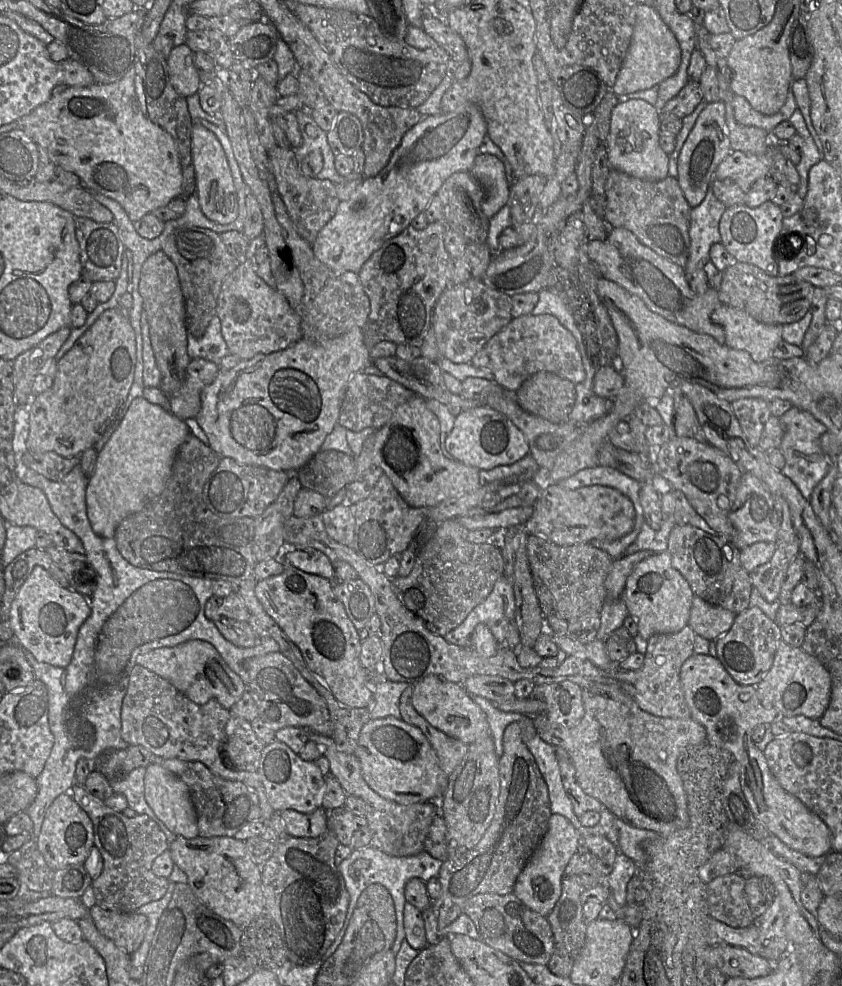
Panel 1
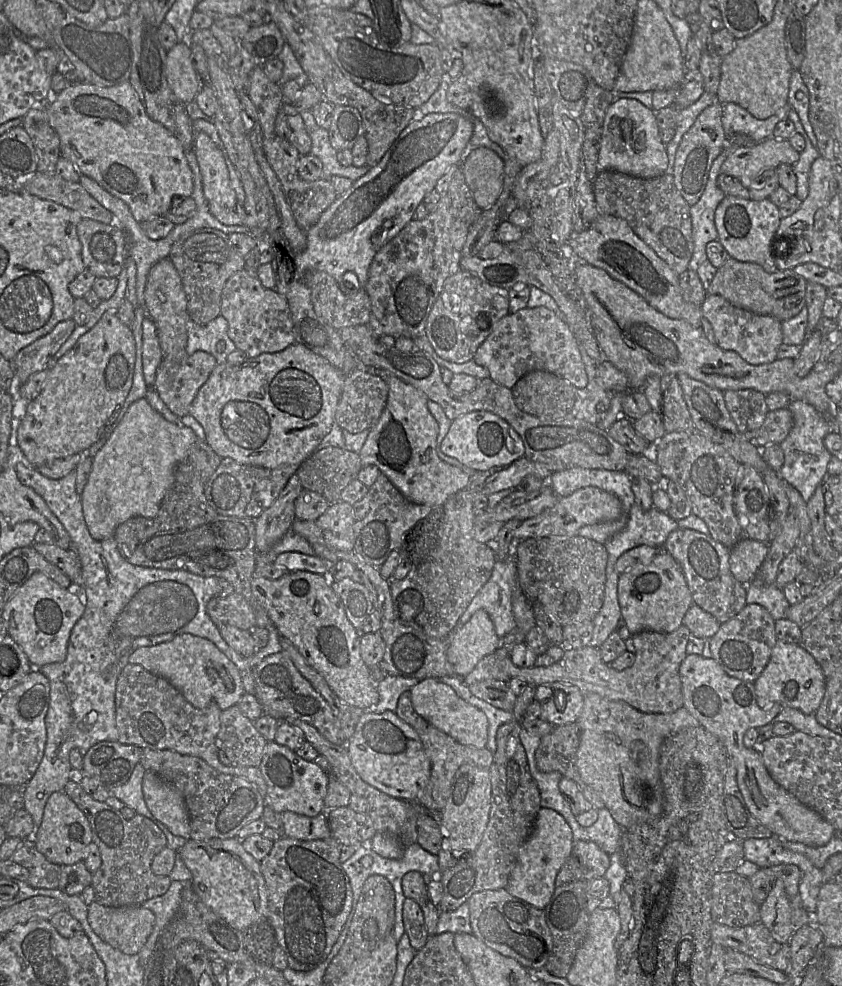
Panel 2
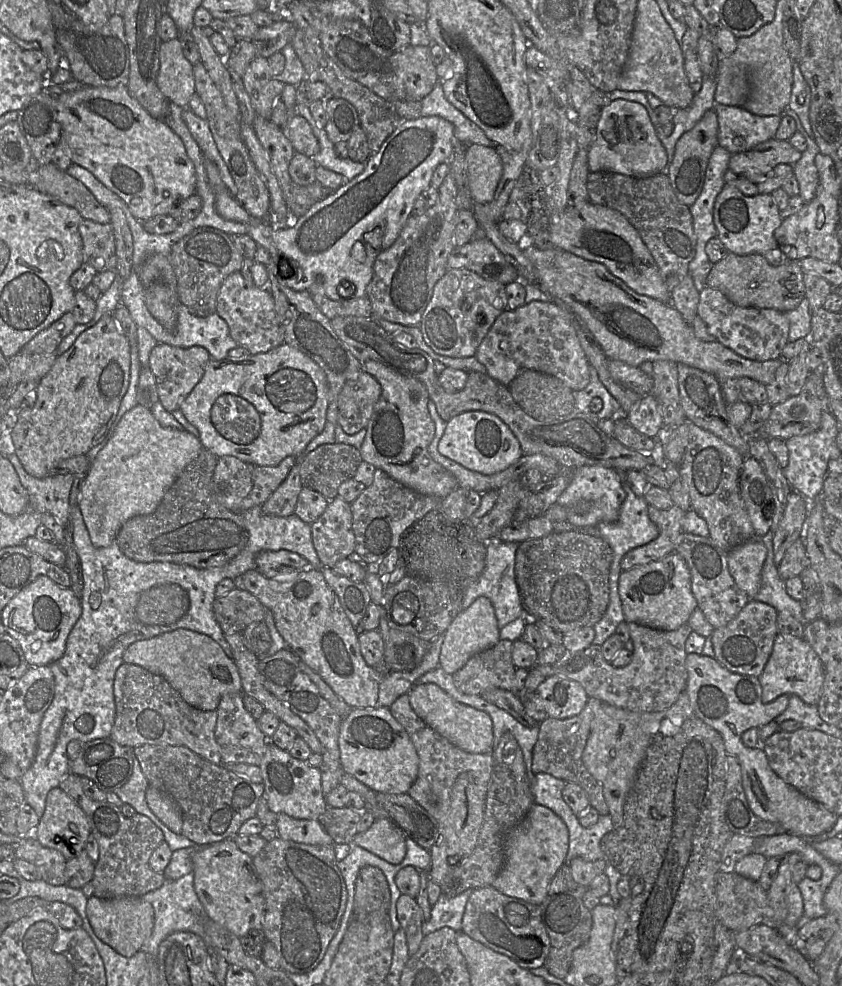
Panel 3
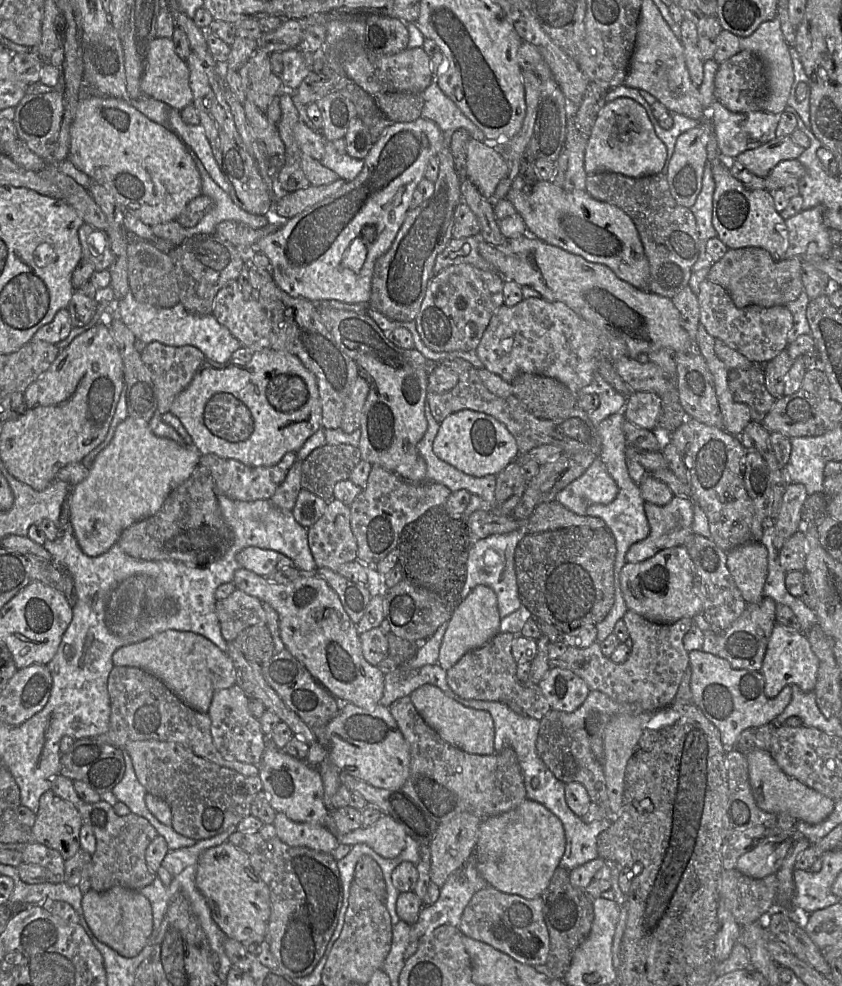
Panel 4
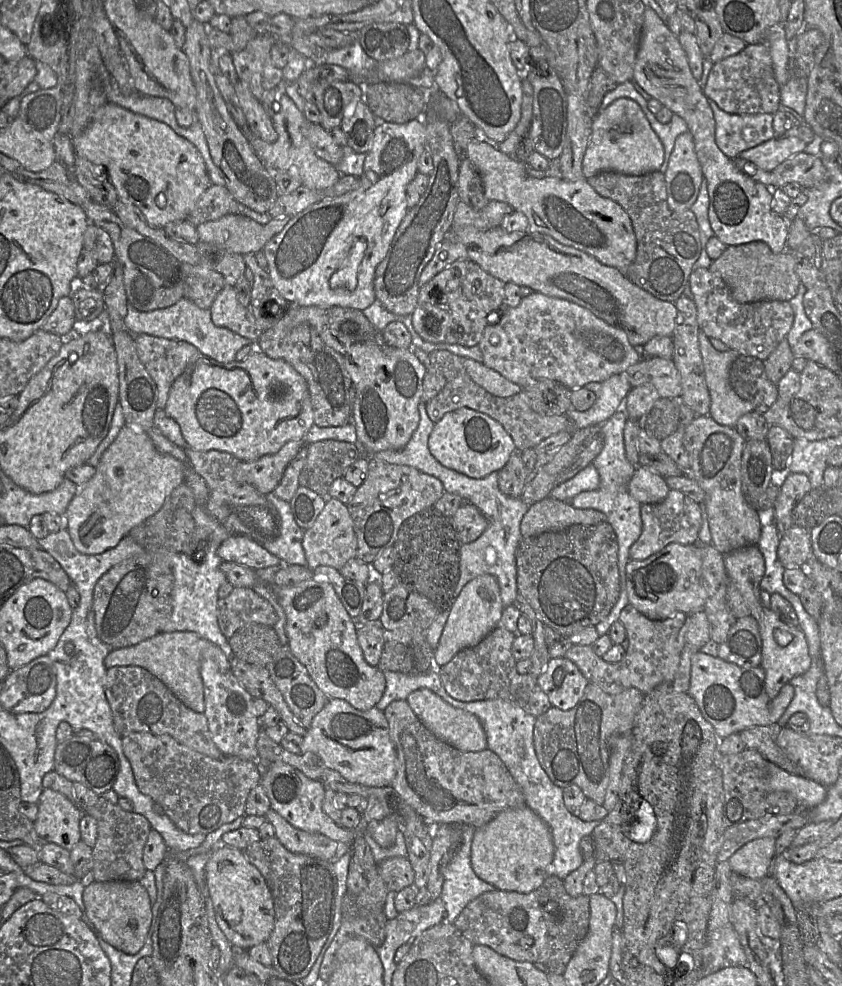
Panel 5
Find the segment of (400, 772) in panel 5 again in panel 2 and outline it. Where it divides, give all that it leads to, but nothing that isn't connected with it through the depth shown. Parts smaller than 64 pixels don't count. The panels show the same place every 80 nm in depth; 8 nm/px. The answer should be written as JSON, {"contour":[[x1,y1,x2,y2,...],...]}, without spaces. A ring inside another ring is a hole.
{"contour":[[410,691,401,694,395,714,406,724,410,725,418,734,424,751,431,762,431,775,425,789,419,794,417,802,430,811,441,812,445,807,451,787,452,779,463,764,471,764,481,768,490,769,493,763,493,755,487,748,477,749,458,743,449,735,435,728,422,718,413,708]]}

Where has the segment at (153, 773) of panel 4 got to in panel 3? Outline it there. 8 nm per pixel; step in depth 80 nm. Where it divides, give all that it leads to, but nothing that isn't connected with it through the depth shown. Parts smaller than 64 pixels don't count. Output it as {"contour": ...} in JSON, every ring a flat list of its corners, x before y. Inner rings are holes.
{"contour":[[146,744,134,747,134,755,149,785,166,792,176,801,183,819,181,835,197,846,234,838,241,825,256,816,259,800,264,795,263,784,222,769,184,746]]}

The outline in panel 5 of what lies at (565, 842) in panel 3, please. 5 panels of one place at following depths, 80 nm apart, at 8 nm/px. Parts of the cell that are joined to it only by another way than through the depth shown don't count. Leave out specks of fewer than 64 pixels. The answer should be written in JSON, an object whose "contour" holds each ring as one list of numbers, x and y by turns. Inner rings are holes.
{"contour":[[527,805,507,809,486,825,476,828,471,848,475,874,496,889,529,893,538,890,548,875,554,843,546,822]]}

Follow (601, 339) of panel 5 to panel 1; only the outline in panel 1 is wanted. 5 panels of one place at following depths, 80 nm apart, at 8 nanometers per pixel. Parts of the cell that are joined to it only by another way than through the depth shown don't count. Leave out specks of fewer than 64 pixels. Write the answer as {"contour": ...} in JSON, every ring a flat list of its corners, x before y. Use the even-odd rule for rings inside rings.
{"contour":[[551,314,523,315,513,318,495,334,472,358,471,364,492,372,494,381,504,390,515,392,532,374,547,371,578,384,585,379,585,371,574,336]]}

